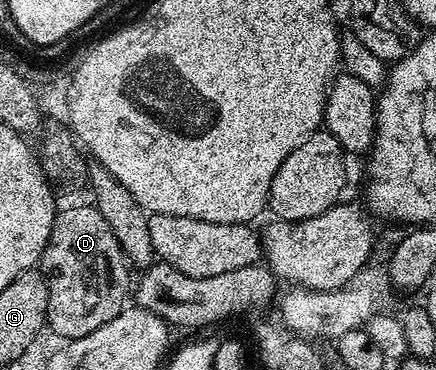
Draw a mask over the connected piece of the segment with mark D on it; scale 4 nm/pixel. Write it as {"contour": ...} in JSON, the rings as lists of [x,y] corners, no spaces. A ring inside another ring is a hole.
{"contour":[[[95,204],[72,205],[57,212],[38,268],[48,284],[46,325],[62,338],[71,339],[97,331],[126,306],[124,296],[130,293],[128,259],[114,231],[110,231],[110,223],[102,219]]]}

